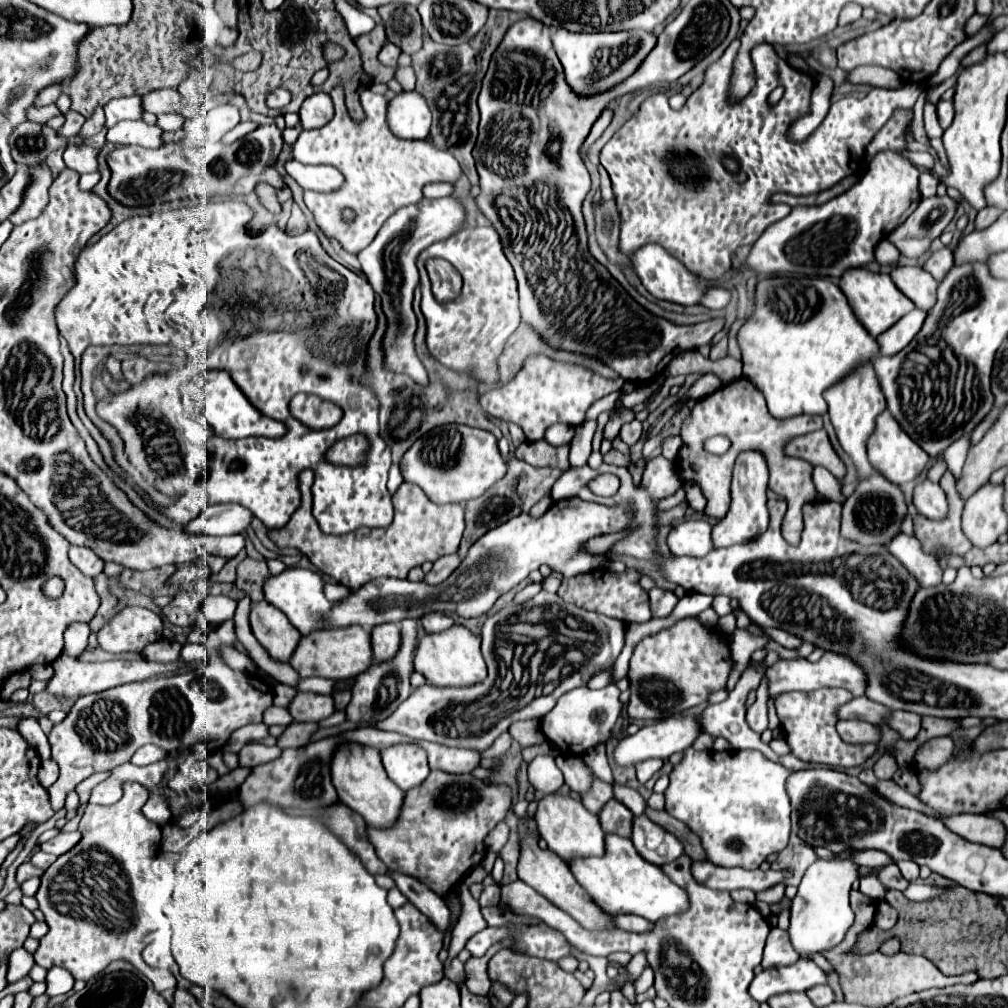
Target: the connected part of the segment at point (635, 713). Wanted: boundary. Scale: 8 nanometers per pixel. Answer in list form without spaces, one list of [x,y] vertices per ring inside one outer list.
[[[685,617],[635,645],[627,673],[631,691],[627,713],[635,719],[665,719],[707,703],[711,693],[725,687],[733,667],[729,635],[703,625],[697,617]]]

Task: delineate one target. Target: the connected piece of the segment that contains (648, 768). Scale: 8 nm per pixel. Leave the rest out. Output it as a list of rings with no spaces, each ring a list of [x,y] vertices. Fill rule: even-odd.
[[[645,759],[645,761],[639,761],[639,763],[635,765],[635,769],[637,769],[637,779],[639,779],[641,783],[649,781],[649,779],[661,769],[661,765],[663,765],[661,759]]]

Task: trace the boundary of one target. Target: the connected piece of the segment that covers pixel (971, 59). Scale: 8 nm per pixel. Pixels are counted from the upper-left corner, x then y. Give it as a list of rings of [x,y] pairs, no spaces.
[[[985,45],[975,47],[971,53],[967,53],[967,57],[961,59],[961,67],[967,67],[967,65],[975,65],[975,63],[979,63],[979,61],[985,57],[985,53],[987,53],[987,47],[985,47]]]

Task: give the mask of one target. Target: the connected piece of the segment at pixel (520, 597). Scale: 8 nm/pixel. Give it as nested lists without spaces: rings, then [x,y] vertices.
[[[541,582],[537,583],[531,583],[527,585],[524,589],[522,589],[520,592],[518,592],[514,598],[514,602],[516,604],[522,604],[526,602],[527,600],[533,598],[535,595],[537,595],[540,590],[542,589]]]

